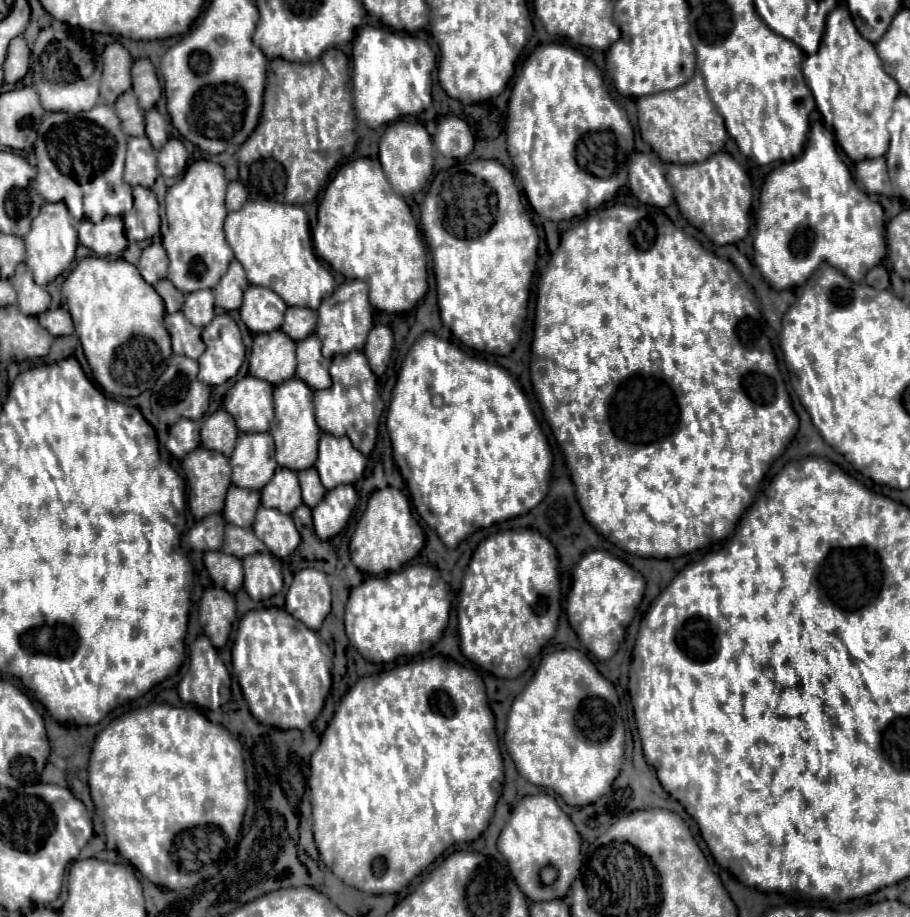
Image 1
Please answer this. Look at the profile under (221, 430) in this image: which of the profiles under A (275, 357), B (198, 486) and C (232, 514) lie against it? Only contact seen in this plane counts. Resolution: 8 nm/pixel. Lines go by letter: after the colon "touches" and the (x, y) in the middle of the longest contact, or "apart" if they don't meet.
A: apart
B: touches (214, 450)
C: apart

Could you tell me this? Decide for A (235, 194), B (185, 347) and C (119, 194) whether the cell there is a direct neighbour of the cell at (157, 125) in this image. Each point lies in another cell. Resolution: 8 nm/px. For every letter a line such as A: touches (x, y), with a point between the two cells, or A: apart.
A: apart
B: apart
C: apart

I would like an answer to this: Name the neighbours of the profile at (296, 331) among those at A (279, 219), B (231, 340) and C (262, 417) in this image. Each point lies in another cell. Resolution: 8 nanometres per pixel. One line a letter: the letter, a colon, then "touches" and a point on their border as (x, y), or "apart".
A: touches (303, 306)
B: apart
C: apart

